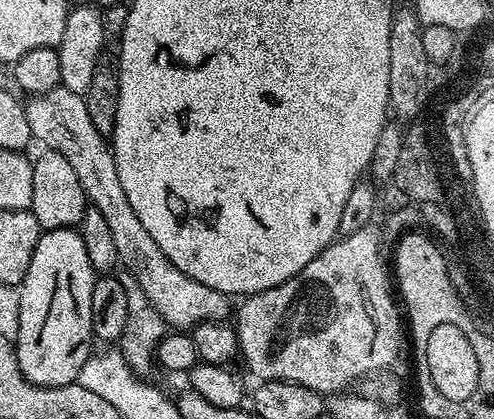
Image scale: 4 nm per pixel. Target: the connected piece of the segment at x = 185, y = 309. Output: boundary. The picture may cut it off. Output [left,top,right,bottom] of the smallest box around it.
[26,86,229,329]

